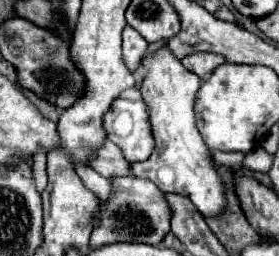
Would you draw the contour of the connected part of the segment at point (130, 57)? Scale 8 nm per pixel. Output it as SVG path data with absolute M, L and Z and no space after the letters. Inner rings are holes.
M127 25L123 29L123 61L131 73L139 71L141 67L139 63L141 63L143 53L147 53L147 47L149 43L133 27Z

